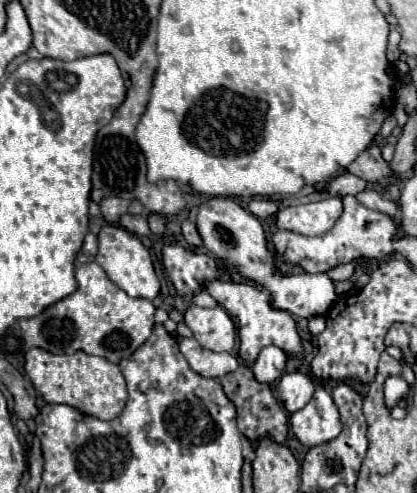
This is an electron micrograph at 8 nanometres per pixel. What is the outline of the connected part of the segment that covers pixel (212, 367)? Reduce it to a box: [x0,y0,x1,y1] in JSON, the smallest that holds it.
[179,338,239,378]

